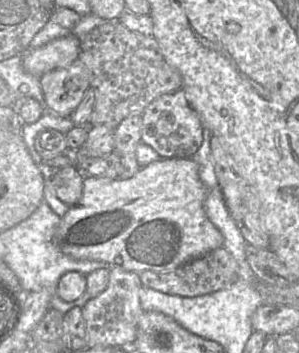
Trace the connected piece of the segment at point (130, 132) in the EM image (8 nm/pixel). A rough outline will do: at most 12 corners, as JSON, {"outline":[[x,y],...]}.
{"outline":[[142,117],[125,118],[114,130],[114,152],[124,168],[121,180],[141,168]]}

